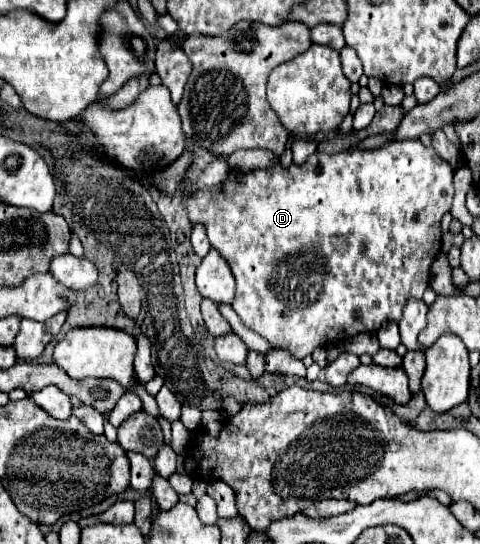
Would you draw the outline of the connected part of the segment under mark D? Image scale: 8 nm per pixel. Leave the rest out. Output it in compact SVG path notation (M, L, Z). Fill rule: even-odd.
M393 141L385 143L379 149L367 149L367 151L353 151L353 153L339 153L339 155L311 155L309 161L301 167L291 165L289 169L283 169L281 165L275 165L267 171L249 171L239 173L235 171L229 175L229 179L213 189L199 191L193 195L193 199L187 205L189 219L193 223L203 223L207 227L207 235L211 245L221 251L221 255L227 259L227 263L233 269L235 281L237 281L237 293L231 303L233 311L239 315L241 323L267 339L273 349L283 349L291 353L295 359L303 359L313 353L315 347L327 347L335 343L343 343L359 333L377 333L383 323L399 321L403 315L403 307L411 297L421 299L425 293L425 285L429 287L431 281L431 263L441 251L441 217L451 211L455 187L453 187L455 169L453 165L443 159L433 147L423 147L421 141Z

